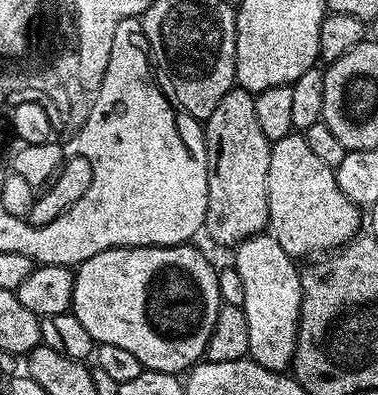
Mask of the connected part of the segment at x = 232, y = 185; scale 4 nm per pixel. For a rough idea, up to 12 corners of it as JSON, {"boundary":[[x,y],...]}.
{"boundary":[[234,87],[203,122],[204,229],[235,247],[268,229],[272,146]]}

